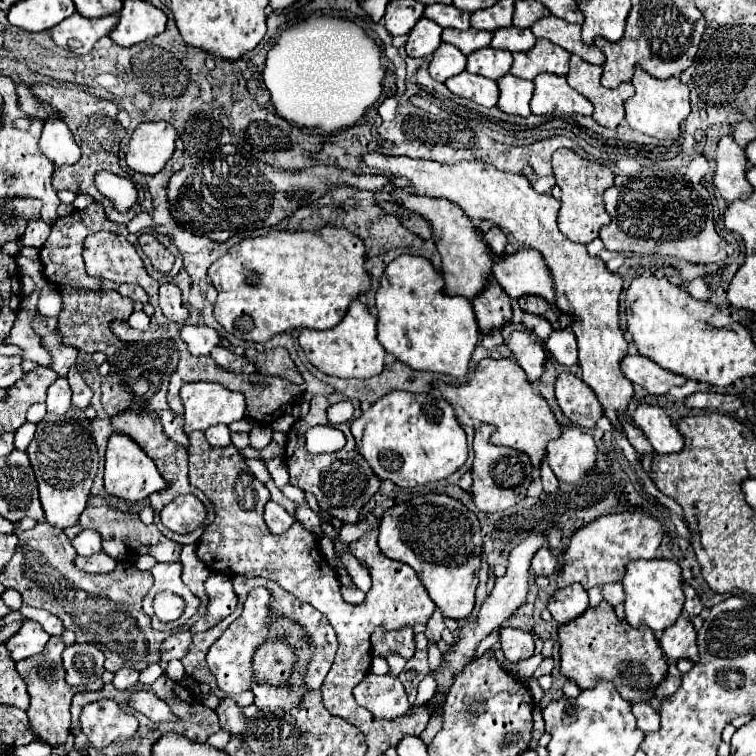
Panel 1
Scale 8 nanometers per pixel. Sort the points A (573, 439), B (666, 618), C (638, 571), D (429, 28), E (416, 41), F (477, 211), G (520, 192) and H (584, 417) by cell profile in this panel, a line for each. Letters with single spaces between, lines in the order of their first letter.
A
B C
D E
F G
H

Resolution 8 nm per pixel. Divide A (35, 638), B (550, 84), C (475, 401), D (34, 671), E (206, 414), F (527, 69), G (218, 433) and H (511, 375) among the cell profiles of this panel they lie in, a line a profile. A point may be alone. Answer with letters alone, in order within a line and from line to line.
A
B
C H
D
E
F
G

